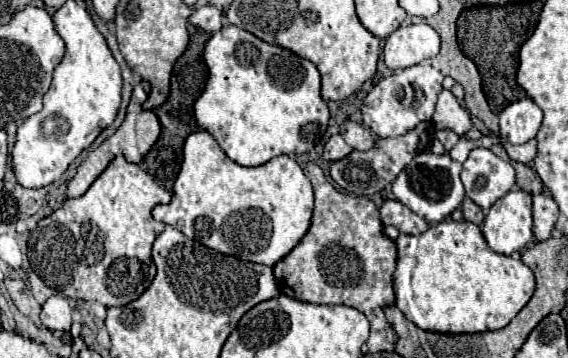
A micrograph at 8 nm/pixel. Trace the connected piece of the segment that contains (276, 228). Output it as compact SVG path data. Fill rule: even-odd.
M196 131L188 135L184 143L184 161L174 183L172 201L168 205L156 207L152 215L156 221L176 227L188 239L194 239L214 251L272 267L282 257L286 257L306 235L310 227L312 207L314 207L312 185L302 173L300 165L290 155L274 157L260 167L242 167L228 159L228 155L220 149L216 139L208 131Z

